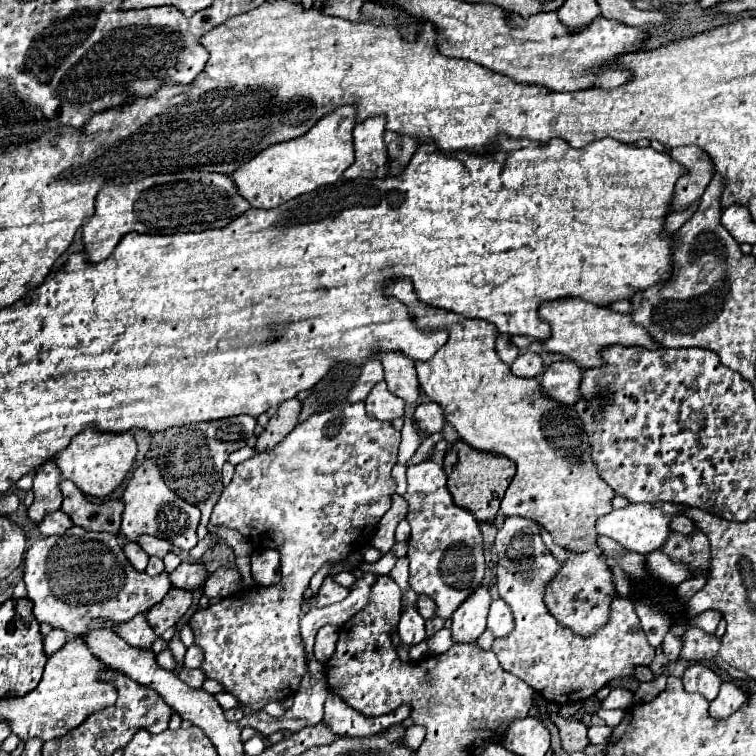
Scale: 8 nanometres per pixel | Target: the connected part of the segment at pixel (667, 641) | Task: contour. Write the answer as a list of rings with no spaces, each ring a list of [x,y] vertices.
[[[667,635],[667,637],[663,639],[663,651],[665,651],[665,655],[667,655],[671,661],[677,659],[679,653],[681,653],[681,639]]]

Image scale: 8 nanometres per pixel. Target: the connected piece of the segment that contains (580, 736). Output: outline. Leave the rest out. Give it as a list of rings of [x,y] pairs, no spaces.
[[[553,715],[551,721],[557,725],[563,749],[567,753],[583,751],[585,749],[589,739],[587,739],[587,727],[581,721],[577,721],[577,719],[563,719],[559,715]]]

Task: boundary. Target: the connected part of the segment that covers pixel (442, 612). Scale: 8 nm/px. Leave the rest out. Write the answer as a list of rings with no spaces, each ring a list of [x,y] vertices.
[[[433,461],[417,463],[407,469],[407,491],[403,497],[409,503],[407,521],[411,525],[407,553],[409,585],[417,593],[429,595],[437,603],[437,615],[449,619],[483,581],[485,557],[479,523],[467,509],[453,503],[447,489],[447,475],[443,467]]]

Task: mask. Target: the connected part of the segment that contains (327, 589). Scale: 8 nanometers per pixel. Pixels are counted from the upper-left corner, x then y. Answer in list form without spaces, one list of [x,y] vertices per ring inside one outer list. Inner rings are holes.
[[[327,575],[327,577],[323,579],[317,595],[315,595],[315,607],[329,607],[329,605],[333,605],[333,603],[343,601],[347,595],[349,595],[349,589],[341,587],[339,583],[333,581],[331,575]]]

